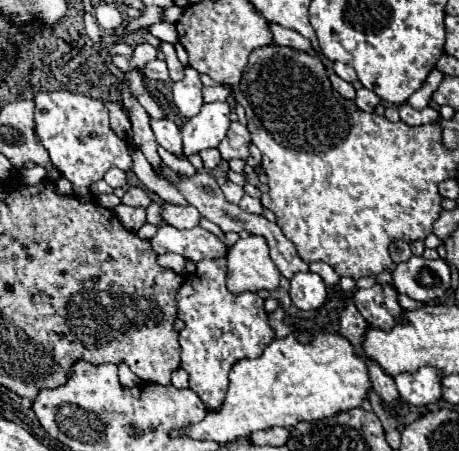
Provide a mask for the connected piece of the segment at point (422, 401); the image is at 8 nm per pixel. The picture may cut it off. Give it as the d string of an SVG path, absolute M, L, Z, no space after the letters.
M434 366L394 376L400 398L412 406L428 406L442 398L442 374Z

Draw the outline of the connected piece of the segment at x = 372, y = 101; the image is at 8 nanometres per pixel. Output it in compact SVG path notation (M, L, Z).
M360 88L358 94L356 94L356 100L354 100L354 104L356 104L360 110L364 110L364 112L374 112L374 108L376 108L380 102L382 102L382 100L380 100L372 90L368 90L368 88Z

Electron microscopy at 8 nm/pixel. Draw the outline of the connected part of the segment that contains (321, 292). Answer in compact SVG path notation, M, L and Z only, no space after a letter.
M306 272L296 274L290 280L290 298L300 310L318 310L328 296L328 288L324 286L318 274Z

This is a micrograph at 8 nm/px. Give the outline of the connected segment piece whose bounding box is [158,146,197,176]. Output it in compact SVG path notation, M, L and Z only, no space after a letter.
M158 146L158 154L163 162L175 172L185 174L187 176L194 175L197 171L187 158L179 159L172 154L169 154L164 148Z

